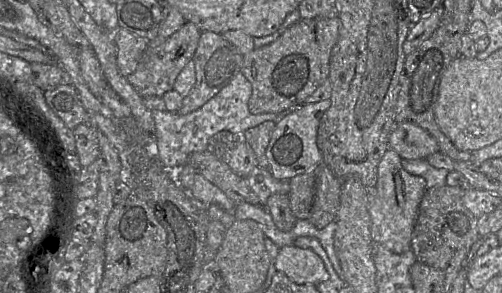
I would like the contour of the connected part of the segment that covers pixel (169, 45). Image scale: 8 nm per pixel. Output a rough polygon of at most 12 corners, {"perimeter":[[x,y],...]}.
{"perimeter":[[185,22],[149,42],[128,82],[162,97],[193,59],[201,31]]}

